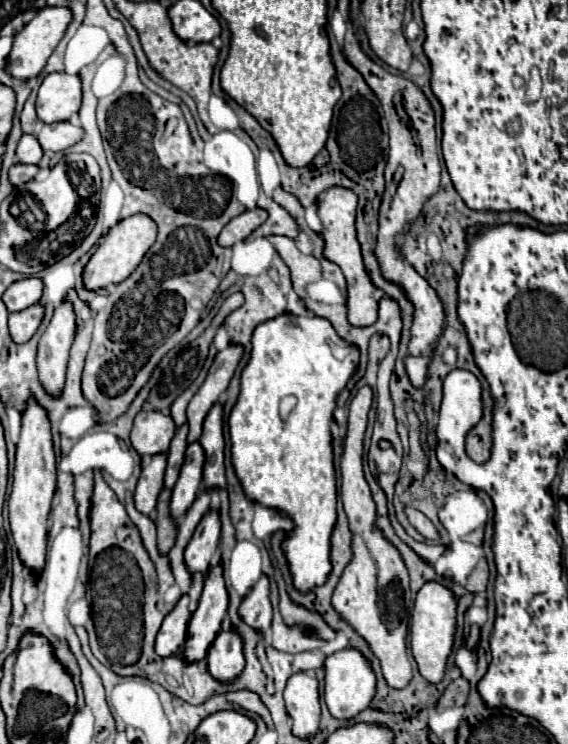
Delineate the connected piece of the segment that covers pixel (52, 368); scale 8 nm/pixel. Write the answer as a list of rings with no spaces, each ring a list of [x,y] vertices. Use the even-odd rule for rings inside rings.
[[[71,302],[59,304],[53,314],[51,324],[43,332],[37,348],[37,368],[39,378],[53,396],[59,396],[65,382],[65,370],[69,360],[69,348],[75,336],[77,320]]]

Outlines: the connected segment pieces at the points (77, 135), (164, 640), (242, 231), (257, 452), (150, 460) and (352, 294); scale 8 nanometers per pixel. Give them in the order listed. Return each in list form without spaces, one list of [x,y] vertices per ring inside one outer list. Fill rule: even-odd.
[[[55,122],[55,124],[45,124],[41,128],[41,132],[37,132],[37,140],[41,144],[41,148],[53,150],[53,152],[61,152],[67,150],[69,146],[77,144],[79,140],[83,140],[85,130],[73,122]]]
[[[183,594],[181,600],[177,602],[177,606],[163,620],[163,626],[161,626],[161,630],[157,634],[157,642],[155,642],[157,654],[171,656],[171,654],[175,654],[177,650],[181,650],[185,646],[189,618],[191,618],[189,596]]]
[[[253,208],[245,210],[243,214],[235,216],[219,234],[221,246],[233,246],[239,240],[245,240],[257,226],[261,226],[267,220],[267,210],[263,208]]]
[[[279,314],[277,318],[271,318],[263,324],[257,326],[257,330],[253,332],[253,348],[251,348],[251,358],[249,358],[249,364],[245,366],[243,374],[241,374],[241,392],[239,392],[239,400],[235,404],[235,408],[231,410],[231,416],[229,416],[229,434],[231,434],[231,456],[233,456],[233,466],[235,466],[235,472],[237,472],[237,478],[243,486],[243,492],[245,496],[251,500],[251,502],[257,502],[257,504],[263,504],[263,506],[269,506],[269,508],[275,508],[283,514],[287,514],[293,522],[295,522],[295,528],[289,532],[287,540],[283,542],[283,550],[287,554],[287,560],[289,560],[289,566],[291,566],[291,574],[293,574],[293,584],[295,588],[299,588],[301,592],[305,590],[311,590],[313,586],[319,586],[321,582],[325,582],[329,570],[331,570],[331,562],[329,562],[329,534],[335,526],[335,520],[337,520],[337,512],[335,512],[335,502],[337,502],[337,488],[335,488],[335,482],[337,482],[337,476],[335,476],[335,466],[333,466],[333,444],[331,444],[331,422],[333,422],[333,412],[337,408],[337,396],[341,394],[341,390],[347,386],[351,374],[355,372],[355,368],[359,366],[359,358],[361,358],[361,352],[355,344],[349,344],[347,340],[339,338],[335,328],[331,326],[331,322],[327,318],[321,318],[321,316],[295,316],[295,314]],[[285,396],[295,396],[297,402],[295,406],[291,408],[291,412],[283,418],[281,416],[281,400]]]
[[[153,454],[143,458],[143,472],[137,482],[135,490],[135,506],[143,514],[151,514],[157,506],[159,492],[163,488],[163,476],[165,476],[165,466],[167,466],[167,454]]]
[[[333,186],[329,190],[325,190],[319,196],[319,206],[317,212],[323,220],[323,232],[321,236],[325,238],[325,256],[335,262],[345,278],[347,278],[347,308],[349,308],[349,322],[353,322],[353,326],[371,326],[377,322],[379,318],[379,302],[375,300],[375,284],[371,282],[365,264],[363,264],[363,256],[361,256],[361,244],[357,240],[357,228],[355,228],[355,214],[357,214],[357,194],[351,188],[345,186]]]

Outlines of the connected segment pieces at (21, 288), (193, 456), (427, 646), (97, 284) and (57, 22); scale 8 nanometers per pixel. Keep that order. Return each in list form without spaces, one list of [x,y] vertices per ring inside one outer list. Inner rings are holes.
[[[29,276],[29,278],[17,280],[9,286],[3,294],[3,302],[9,308],[9,312],[19,312],[19,310],[25,310],[25,308],[37,304],[41,294],[43,294],[43,280]]]
[[[191,442],[187,446],[185,464],[181,468],[181,476],[173,488],[171,496],[171,516],[179,518],[189,510],[193,504],[197,492],[201,490],[203,482],[203,464],[205,464],[205,452],[199,442]]]
[[[437,580],[425,582],[415,598],[415,608],[411,611],[411,652],[419,666],[421,676],[431,682],[439,684],[445,676],[447,658],[453,650],[457,632],[457,598],[455,594]]]
[[[133,214],[133,216],[125,218],[125,220],[121,220],[119,224],[115,224],[107,232],[105,242],[97,248],[97,252],[91,256],[89,264],[83,270],[85,286],[89,290],[97,290],[97,288],[105,288],[109,284],[123,282],[139,266],[145,252],[153,246],[155,236],[157,236],[157,224],[147,214]]]
[[[47,6],[47,8],[41,8],[35,18],[23,26],[23,30],[15,36],[15,42],[13,42],[13,50],[9,54],[9,64],[7,64],[7,70],[11,72],[13,78],[17,80],[29,80],[29,78],[35,78],[41,74],[45,62],[49,60],[51,52],[55,50],[55,46],[59,44],[59,40],[63,38],[69,22],[73,20],[73,12],[71,8],[67,6]]]

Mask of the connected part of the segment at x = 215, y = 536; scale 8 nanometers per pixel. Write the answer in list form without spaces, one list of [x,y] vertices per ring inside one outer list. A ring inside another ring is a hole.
[[[211,510],[199,522],[191,542],[185,548],[185,564],[191,572],[207,572],[211,556],[219,544],[221,520],[219,510]]]

